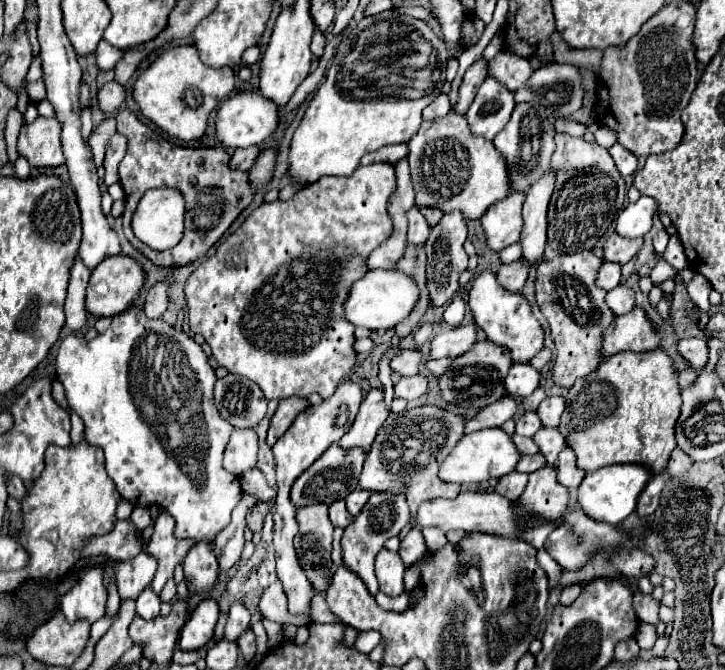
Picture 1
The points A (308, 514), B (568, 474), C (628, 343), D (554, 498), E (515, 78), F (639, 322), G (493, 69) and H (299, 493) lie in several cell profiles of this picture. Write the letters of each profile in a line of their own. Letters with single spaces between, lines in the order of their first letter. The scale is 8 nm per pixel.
A
B
C F
D
E G
H

